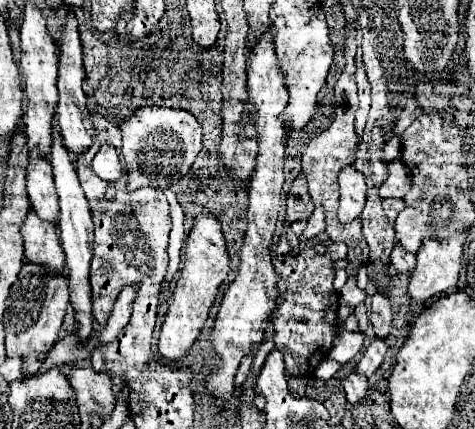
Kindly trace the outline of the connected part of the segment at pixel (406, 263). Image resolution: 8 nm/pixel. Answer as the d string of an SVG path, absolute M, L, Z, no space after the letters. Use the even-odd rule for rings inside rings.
M394 243L390 261L392 261L392 265L394 265L394 269L396 269L398 273L410 273L412 267L416 265L416 255L404 251L402 247L398 247L398 243Z

